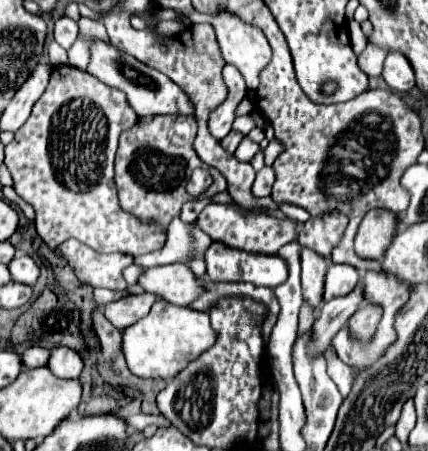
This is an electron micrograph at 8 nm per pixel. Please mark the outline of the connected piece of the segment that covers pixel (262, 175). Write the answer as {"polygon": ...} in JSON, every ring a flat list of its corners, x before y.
{"polygon":[[264,166,262,170,258,170,254,186,252,186,254,196,270,196,274,180,276,180,276,172,272,166]]}

